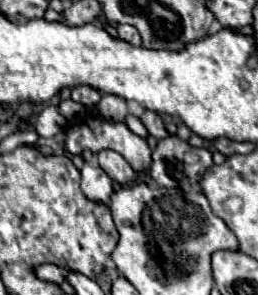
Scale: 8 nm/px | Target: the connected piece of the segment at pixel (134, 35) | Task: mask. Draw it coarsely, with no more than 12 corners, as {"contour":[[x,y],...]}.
{"contour":[[117,26],[121,40],[141,46],[141,36],[133,26]]}

